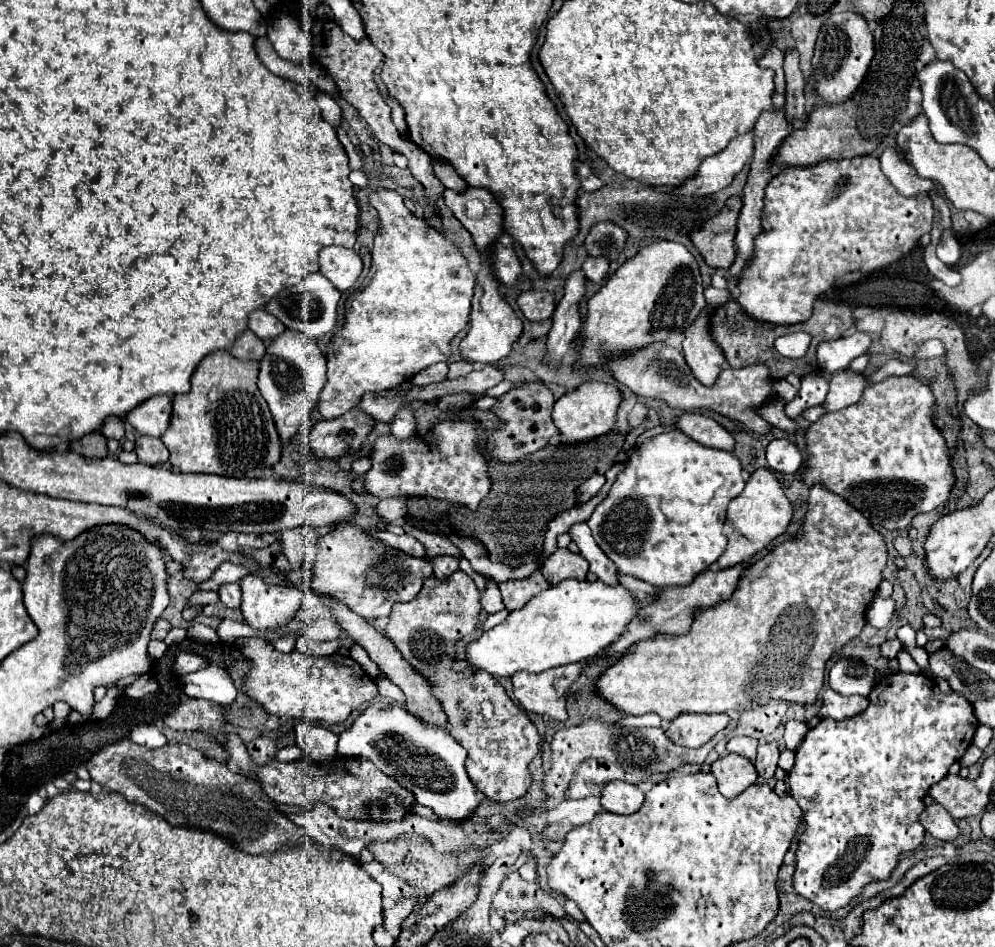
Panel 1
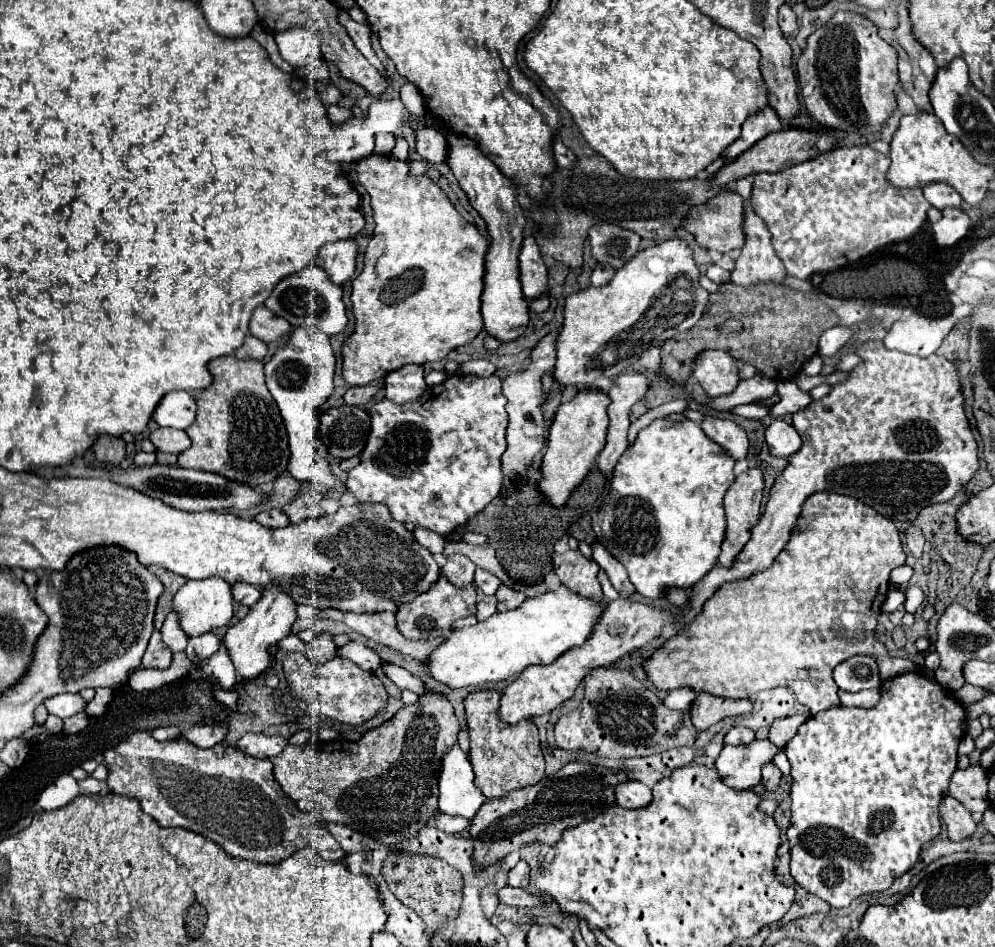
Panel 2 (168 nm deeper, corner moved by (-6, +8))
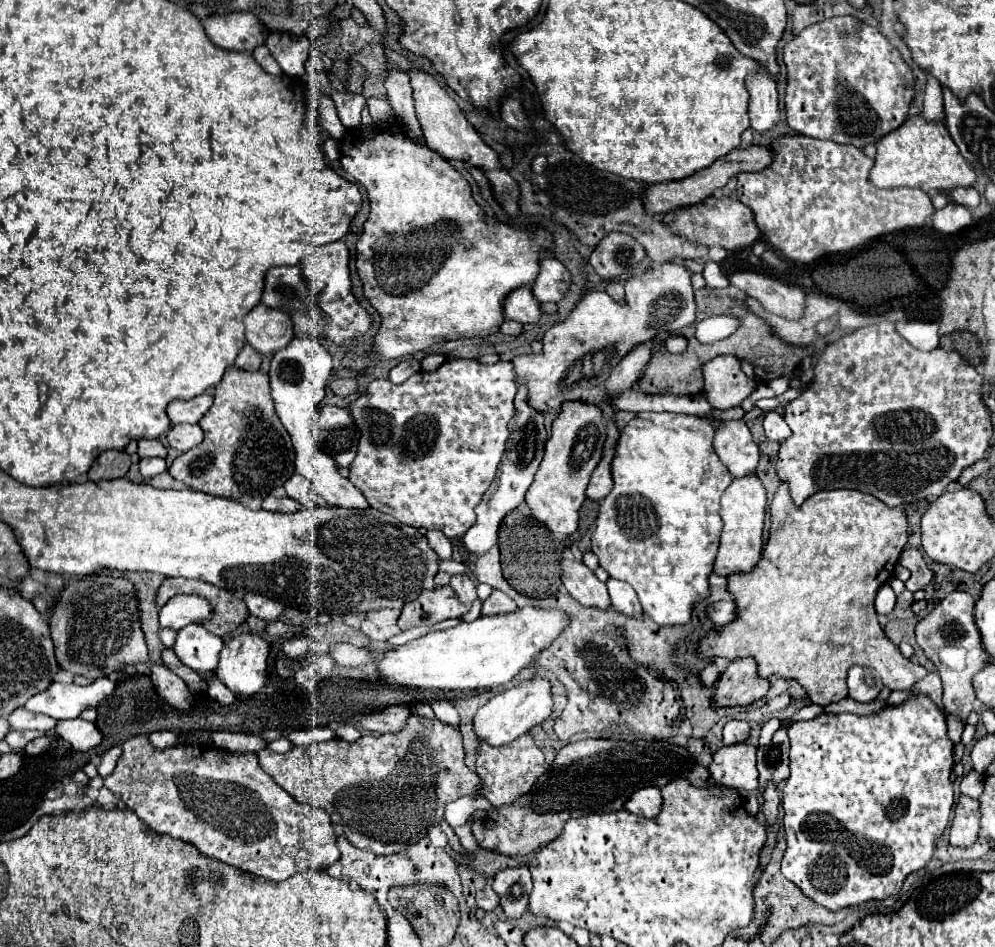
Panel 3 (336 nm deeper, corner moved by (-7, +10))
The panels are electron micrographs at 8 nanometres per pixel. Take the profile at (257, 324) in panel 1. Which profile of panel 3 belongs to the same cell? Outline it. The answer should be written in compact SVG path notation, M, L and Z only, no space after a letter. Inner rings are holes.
M258 303L246 317L246 341L262 355L286 347L294 339L294 325L288 313Z

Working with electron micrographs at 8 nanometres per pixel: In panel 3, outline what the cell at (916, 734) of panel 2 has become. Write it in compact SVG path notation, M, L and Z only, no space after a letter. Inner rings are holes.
M912 695L906 703L886 705L868 717L820 713L810 721L792 723L788 737L790 777L782 791L788 849L782 859L782 875L830 911L896 895L906 875L932 859L936 839L944 833L954 803L950 783L954 743L946 735L940 707L928 695Z

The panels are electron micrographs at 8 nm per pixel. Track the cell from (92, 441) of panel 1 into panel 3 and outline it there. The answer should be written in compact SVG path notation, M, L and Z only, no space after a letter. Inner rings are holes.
M110 449L110 451L104 451L100 453L98 457L98 463L108 469L108 475L110 477L88 477L90 481L100 481L100 479L116 479L116 477L122 477L128 473L128 467L130 467L130 455L126 451L116 451L116 449Z

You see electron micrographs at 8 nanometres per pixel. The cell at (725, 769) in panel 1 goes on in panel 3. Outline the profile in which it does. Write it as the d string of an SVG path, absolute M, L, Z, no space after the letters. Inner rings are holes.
M740 743L726 745L712 753L712 763L708 765L710 777L720 785L736 787L742 791L758 789L758 769L756 769L756 745Z

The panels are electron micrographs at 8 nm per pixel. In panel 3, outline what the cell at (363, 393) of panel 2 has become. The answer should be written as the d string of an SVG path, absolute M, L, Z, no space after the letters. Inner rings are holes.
M332 379L328 385L338 397L348 397L356 393L356 381L354 379Z

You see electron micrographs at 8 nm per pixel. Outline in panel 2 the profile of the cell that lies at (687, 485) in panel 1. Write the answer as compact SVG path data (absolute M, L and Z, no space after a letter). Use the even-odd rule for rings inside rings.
M655 419L637 433L635 443L627 447L613 471L611 491L597 517L593 517L593 531L605 539L607 551L627 567L639 595L661 599L671 587L689 589L717 563L725 537L723 495L735 481L733 465L735 461L689 419Z

